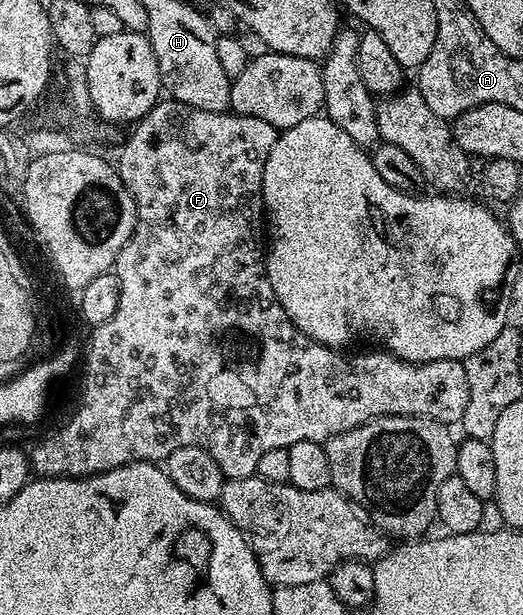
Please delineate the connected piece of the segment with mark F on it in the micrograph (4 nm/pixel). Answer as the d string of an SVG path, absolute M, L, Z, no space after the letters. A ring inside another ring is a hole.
M161 100L152 107L146 117L140 119L131 127L132 135L124 142L124 151L120 154L120 162L118 161L118 169L121 180L126 184L126 188L132 194L132 199L136 205L136 227L132 233L132 239L122 248L122 252L116 257L116 265L114 273L120 282L120 299L118 300L118 308L114 312L114 316L110 316L110 320L106 320L101 326L95 327L91 331L92 339L86 342L86 353L82 358L82 367L84 366L84 387L80 390L81 406L69 416L68 422L64 422L57 428L53 434L48 434L33 450L30 450L30 470L33 475L42 478L89 478L95 474L101 474L107 470L113 470L119 466L126 464L134 464L135 462L155 462L163 463L166 456L170 456L170 452L174 452L174 448L186 448L187 446L197 446L206 452L210 452L210 456L214 456L214 460L218 460L218 464L222 468L225 479L230 478L250 478L253 477L258 468L258 459L262 456L262 452L270 452L270 448L282 448L287 450L288 447L298 444L298 440L310 440L321 444L327 443L328 439L338 436L342 432L350 432L354 428L358 428L362 424L371 422L373 418L383 418L394 414L407 414L414 418L434 418L438 422L445 424L460 424L463 420L463 412L466 410L466 404L470 400L470 389L466 380L466 368L463 361L454 358L443 358L437 362L404 362L394 354L381 352L381 354L368 354L365 358L348 359L347 353L341 352L339 349L331 346L324 346L320 342L314 341L310 336L306 336L298 327L292 323L291 318L282 308L282 304L274 296L274 288L270 284L266 273L266 211L264 209L264 169L266 168L266 156L270 152L270 148L276 142L277 131L270 124L266 124L266 120L258 120L251 118L245 114L233 114L225 112L202 112L202 108L190 108L186 104L175 100Z

